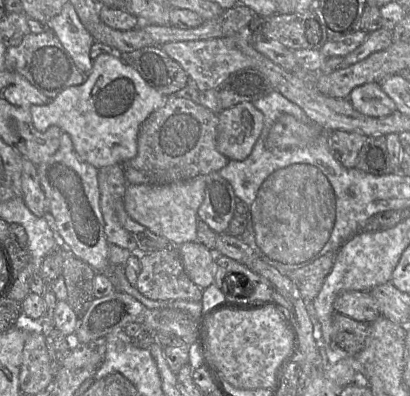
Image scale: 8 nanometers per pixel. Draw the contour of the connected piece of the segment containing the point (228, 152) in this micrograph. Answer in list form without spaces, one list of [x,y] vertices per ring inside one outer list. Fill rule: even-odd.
[[[244,102],[219,112],[217,151],[229,161],[243,161],[261,135],[264,117],[252,103]]]

